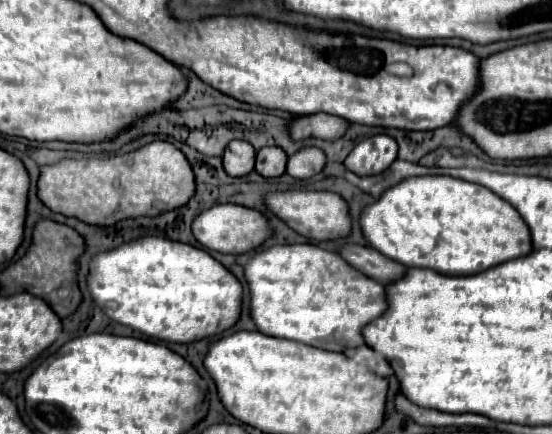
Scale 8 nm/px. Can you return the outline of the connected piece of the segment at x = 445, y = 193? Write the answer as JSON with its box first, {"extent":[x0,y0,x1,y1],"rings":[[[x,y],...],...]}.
{"extent":[359,175,531,275],"rings":[[[419,175],[399,181],[385,189],[375,203],[363,207],[359,223],[363,237],[379,253],[403,263],[405,267],[431,267],[445,275],[479,273],[531,251],[531,235],[525,221],[505,199],[487,191],[483,185],[453,179],[449,175]]]}

